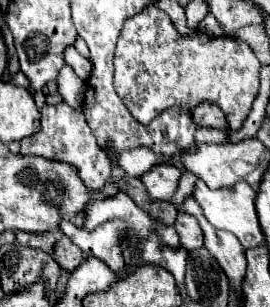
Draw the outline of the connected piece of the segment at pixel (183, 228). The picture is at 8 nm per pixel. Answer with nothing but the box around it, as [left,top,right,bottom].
[174,213,204,251]

